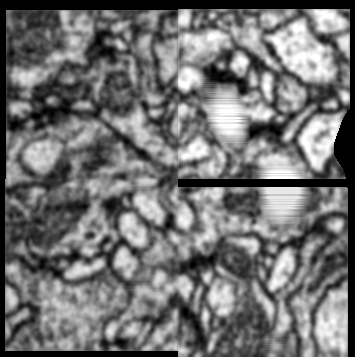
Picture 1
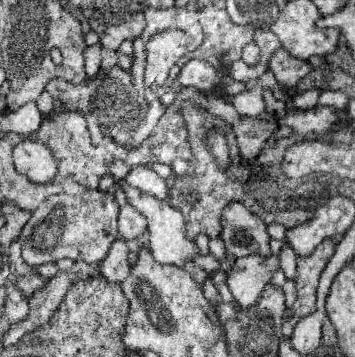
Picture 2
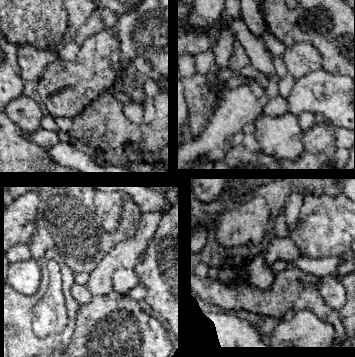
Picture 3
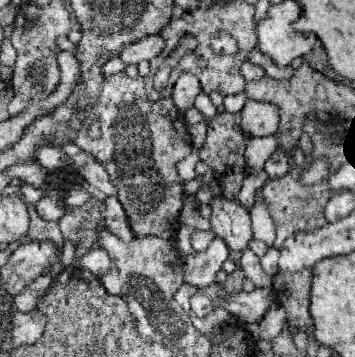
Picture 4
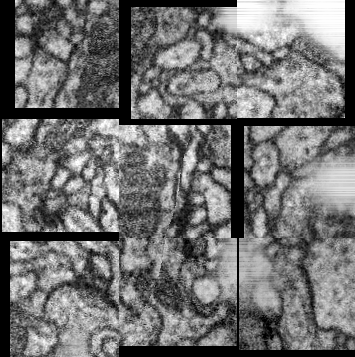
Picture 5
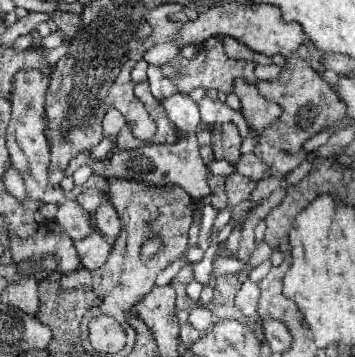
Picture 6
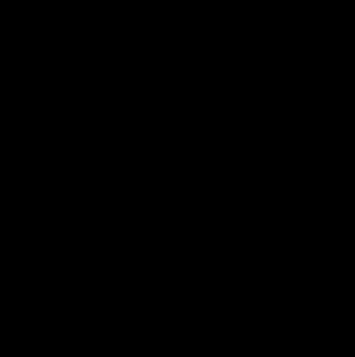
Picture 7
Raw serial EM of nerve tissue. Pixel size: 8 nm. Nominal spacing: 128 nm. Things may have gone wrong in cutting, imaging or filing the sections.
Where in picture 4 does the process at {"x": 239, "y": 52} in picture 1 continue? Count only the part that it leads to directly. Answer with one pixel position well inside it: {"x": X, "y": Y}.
{"x": 251, "y": 72}

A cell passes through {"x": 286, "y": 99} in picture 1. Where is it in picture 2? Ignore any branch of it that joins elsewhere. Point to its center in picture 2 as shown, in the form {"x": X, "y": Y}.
{"x": 289, "y": 71}

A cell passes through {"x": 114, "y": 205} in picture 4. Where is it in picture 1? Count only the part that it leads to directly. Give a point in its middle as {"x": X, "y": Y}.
{"x": 135, "y": 231}

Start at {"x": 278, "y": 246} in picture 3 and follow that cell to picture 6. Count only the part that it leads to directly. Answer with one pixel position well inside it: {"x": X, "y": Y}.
{"x": 260, "y": 113}

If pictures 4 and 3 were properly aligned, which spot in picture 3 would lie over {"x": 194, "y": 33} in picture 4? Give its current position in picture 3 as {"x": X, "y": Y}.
{"x": 34, "y": 329}

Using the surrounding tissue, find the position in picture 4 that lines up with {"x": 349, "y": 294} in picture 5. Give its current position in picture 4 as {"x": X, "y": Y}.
{"x": 344, "y": 310}

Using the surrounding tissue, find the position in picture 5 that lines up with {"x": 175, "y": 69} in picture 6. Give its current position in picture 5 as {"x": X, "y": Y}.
{"x": 185, "y": 84}

